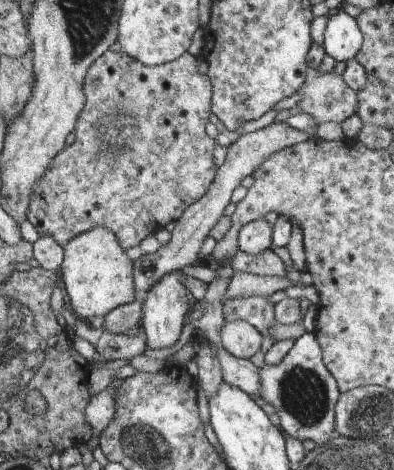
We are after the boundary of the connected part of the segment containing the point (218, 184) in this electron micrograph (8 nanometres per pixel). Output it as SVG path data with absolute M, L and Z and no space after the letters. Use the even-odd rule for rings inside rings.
M287 122L272 123L257 132L241 135L237 142L229 146L226 161L218 168L218 173L209 187L208 193L205 197L195 201L181 215L176 227L171 232L170 242L161 246L154 254L140 256L133 262L133 282L138 299L144 299L144 296L163 277L172 275L185 266L193 265L200 258L198 253L205 238L208 237L209 230L222 218L225 209L231 203L233 191L241 185L244 178L252 175L272 154L307 142L309 139L309 135L305 131L290 127Z

